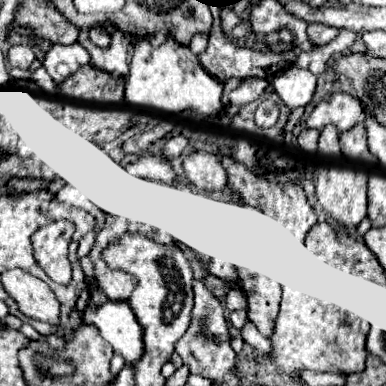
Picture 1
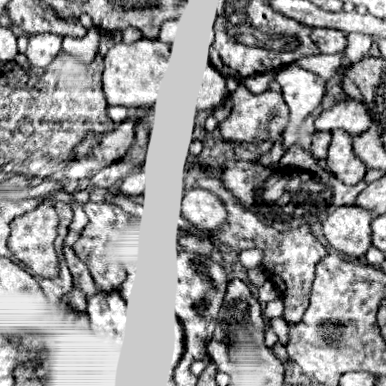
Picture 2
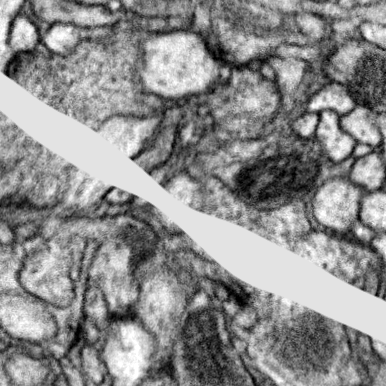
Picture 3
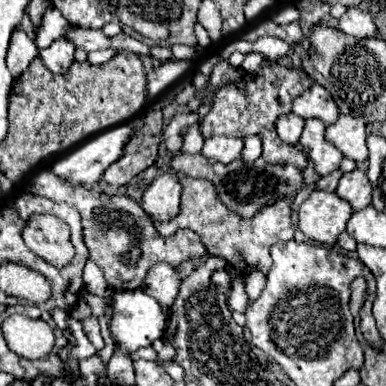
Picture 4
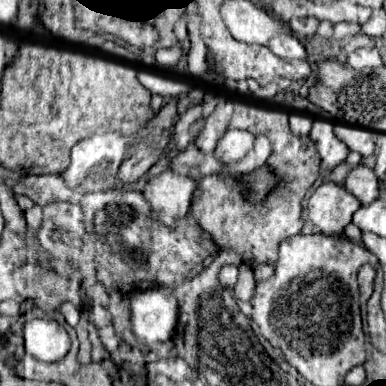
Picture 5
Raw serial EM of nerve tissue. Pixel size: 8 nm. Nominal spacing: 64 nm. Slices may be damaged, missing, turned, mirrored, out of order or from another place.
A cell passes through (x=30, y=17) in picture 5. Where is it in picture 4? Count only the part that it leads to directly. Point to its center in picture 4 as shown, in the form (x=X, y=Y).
(x=40, y=4)

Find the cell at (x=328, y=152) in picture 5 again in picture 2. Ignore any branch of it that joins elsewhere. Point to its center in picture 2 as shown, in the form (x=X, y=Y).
(x=348, y=169)

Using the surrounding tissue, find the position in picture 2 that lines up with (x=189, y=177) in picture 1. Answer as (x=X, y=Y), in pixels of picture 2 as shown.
(x=194, y=214)

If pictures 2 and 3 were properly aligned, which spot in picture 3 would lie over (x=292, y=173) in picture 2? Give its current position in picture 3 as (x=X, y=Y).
(x=279, y=155)

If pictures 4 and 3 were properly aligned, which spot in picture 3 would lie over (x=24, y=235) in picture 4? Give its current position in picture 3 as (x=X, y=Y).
(x=22, y=277)

